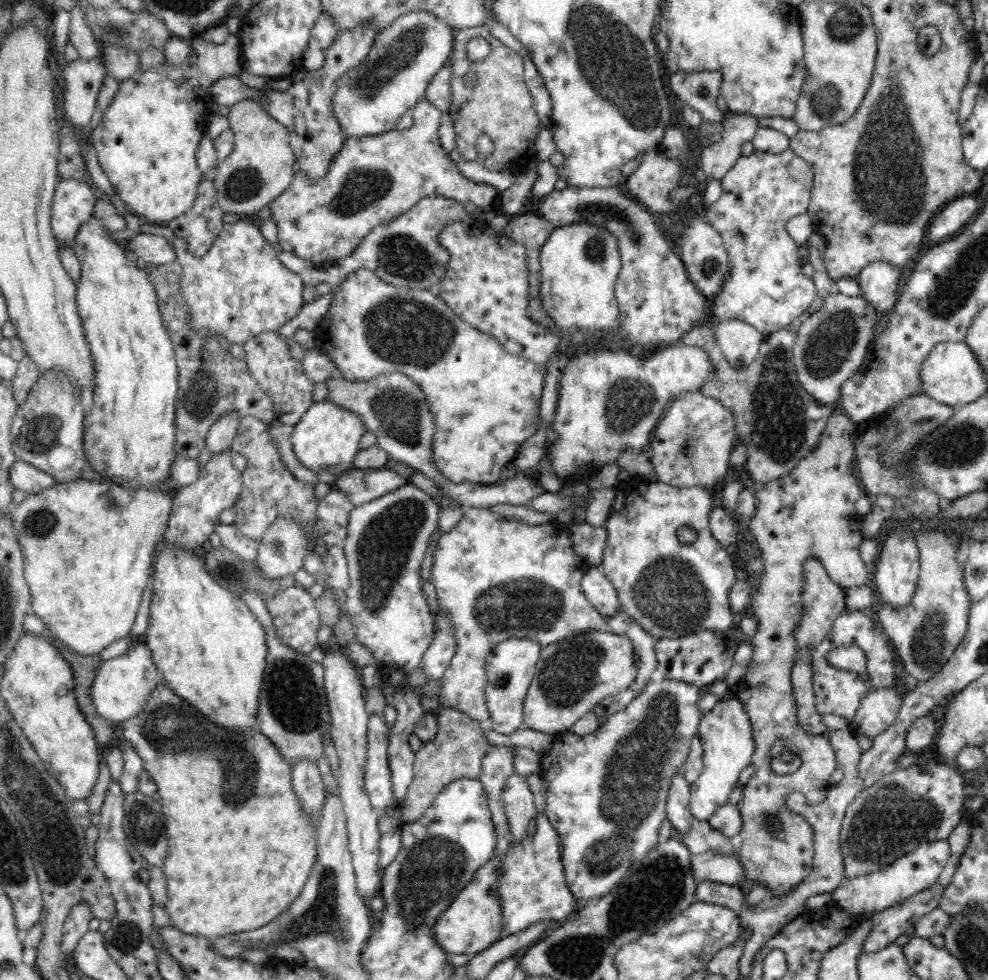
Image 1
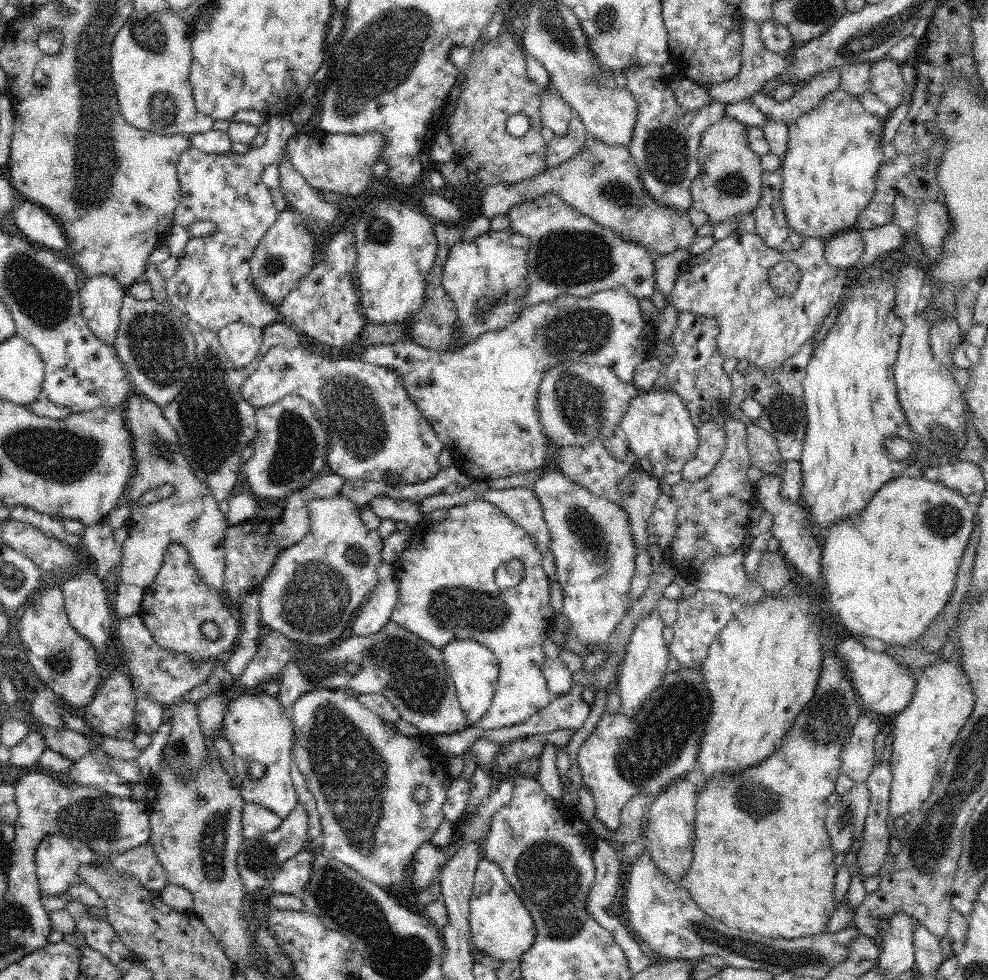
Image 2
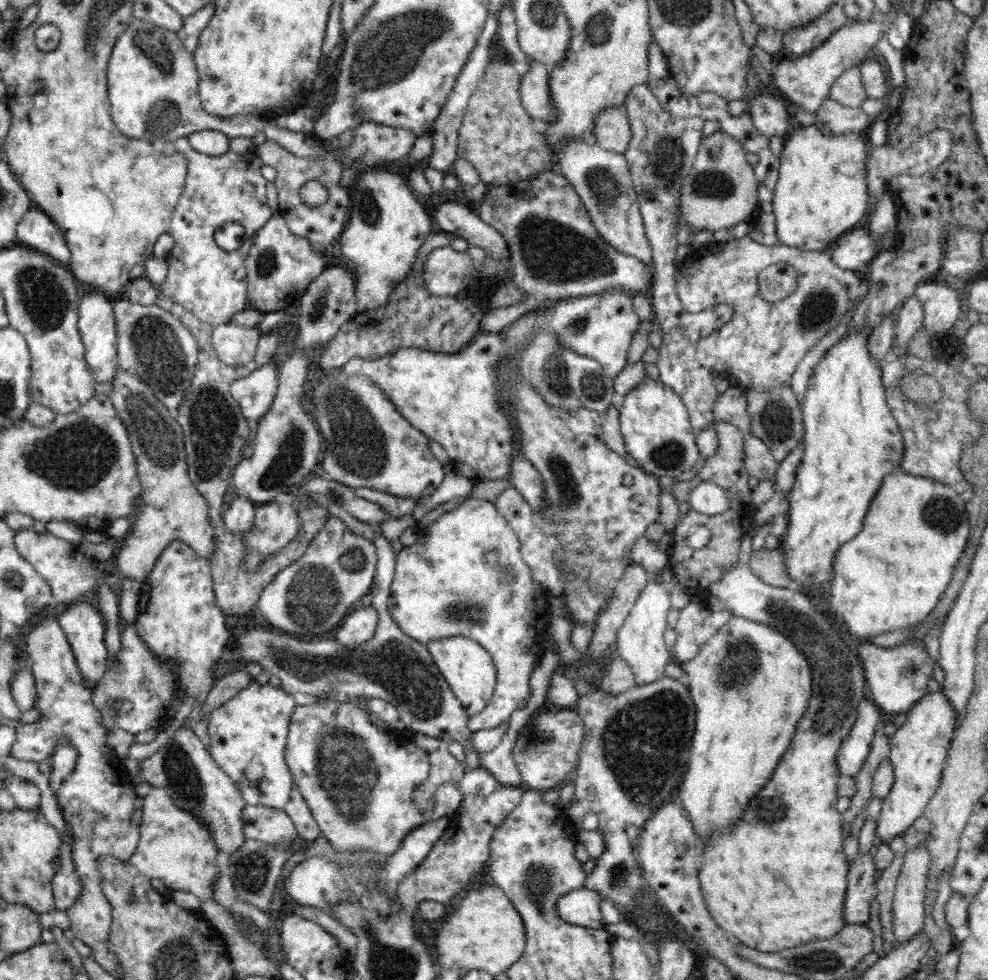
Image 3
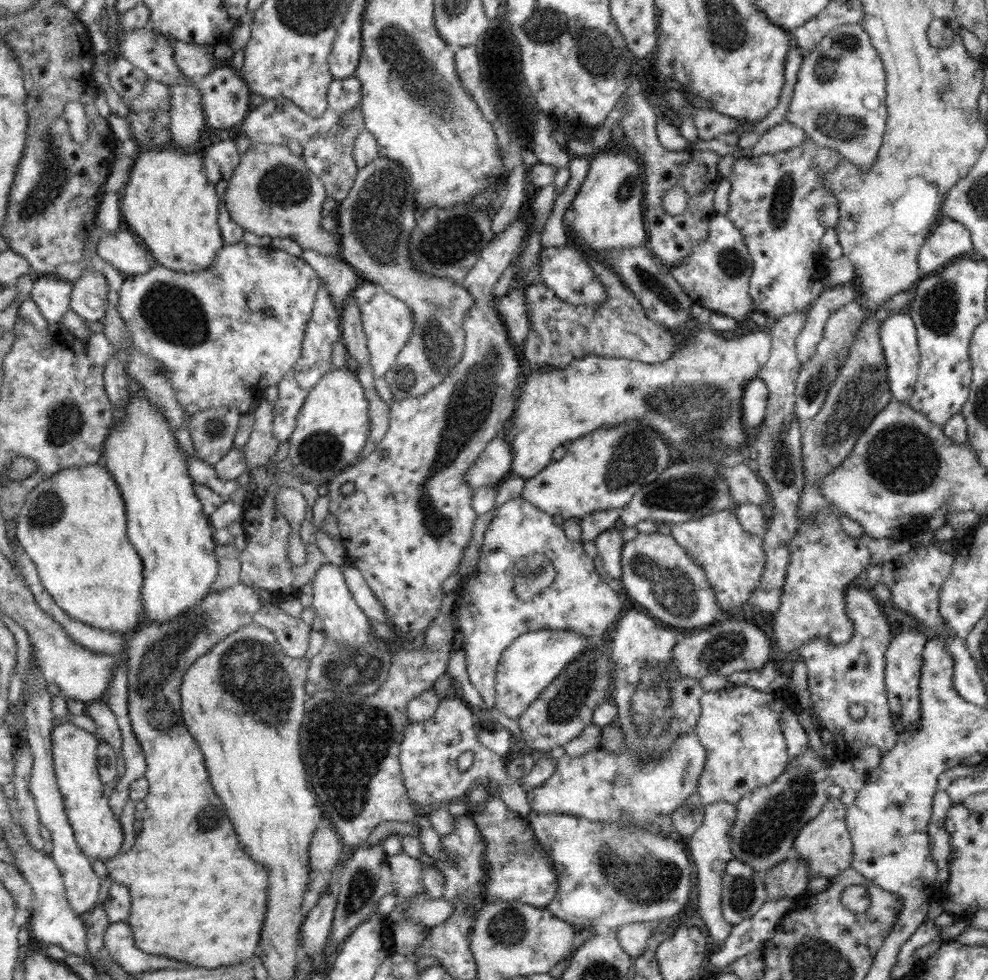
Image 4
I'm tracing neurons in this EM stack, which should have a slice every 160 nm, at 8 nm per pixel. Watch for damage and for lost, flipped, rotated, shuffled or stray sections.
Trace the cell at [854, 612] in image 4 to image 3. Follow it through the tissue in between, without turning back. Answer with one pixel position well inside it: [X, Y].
[141, 678]

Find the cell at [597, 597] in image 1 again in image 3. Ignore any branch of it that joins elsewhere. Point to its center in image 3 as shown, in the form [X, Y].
[361, 625]

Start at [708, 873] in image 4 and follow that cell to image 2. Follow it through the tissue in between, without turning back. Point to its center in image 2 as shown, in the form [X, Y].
[257, 819]

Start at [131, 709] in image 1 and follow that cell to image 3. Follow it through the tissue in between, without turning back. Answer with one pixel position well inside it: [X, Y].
[897, 677]

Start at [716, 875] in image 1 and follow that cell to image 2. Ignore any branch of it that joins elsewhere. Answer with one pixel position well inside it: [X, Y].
[292, 878]

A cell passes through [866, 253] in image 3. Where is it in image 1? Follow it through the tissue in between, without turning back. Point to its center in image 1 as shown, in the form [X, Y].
[151, 249]

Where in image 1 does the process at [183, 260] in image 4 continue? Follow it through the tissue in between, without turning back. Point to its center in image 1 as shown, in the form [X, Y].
[147, 142]

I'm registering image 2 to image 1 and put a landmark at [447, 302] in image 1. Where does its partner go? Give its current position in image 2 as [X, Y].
[540, 302]

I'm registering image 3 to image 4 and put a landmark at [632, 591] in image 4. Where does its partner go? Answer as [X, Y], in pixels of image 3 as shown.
[355, 591]

